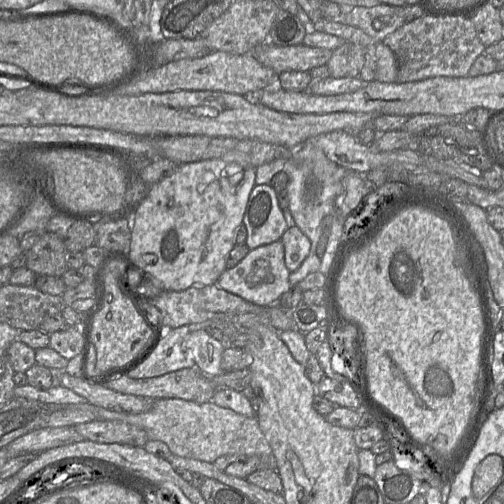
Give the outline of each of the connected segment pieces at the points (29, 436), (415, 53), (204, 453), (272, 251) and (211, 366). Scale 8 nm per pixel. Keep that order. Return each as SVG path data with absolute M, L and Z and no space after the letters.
M74 427L41 428L30 431L19 437L15 441L11 442L6 449L8 457L13 457L25 453L41 453L51 448L81 442L83 440L85 439L77 433Z
M428 14L406 22L383 41L395 54L398 62L396 82L413 82L446 76L464 77L486 46L478 37L471 18L466 16L435 17Z
M178 398L156 399L150 410L129 414L94 407L95 420L122 421L143 429L148 440L164 442L173 455L204 462L214 461L224 455L258 456L262 468L276 470L271 447L259 428L256 417L246 417L212 401L196 403Z
M281 240L254 248L233 268L226 268L217 280L221 289L237 295L261 307L275 305L282 294L287 292L290 271L284 261L284 246Z
M206 330L191 331L182 342L181 349L191 354L196 363L196 369L207 377L223 373L221 358L225 348Z

